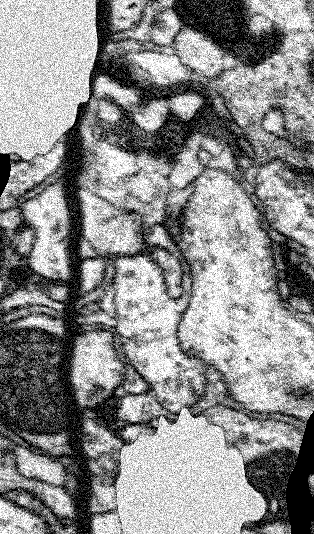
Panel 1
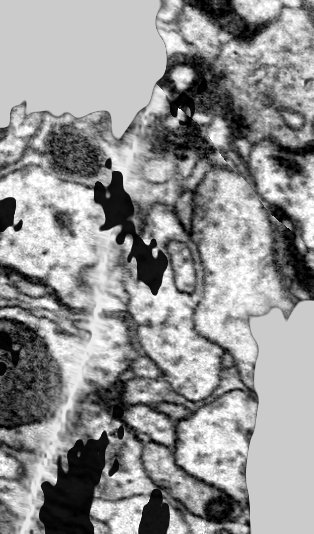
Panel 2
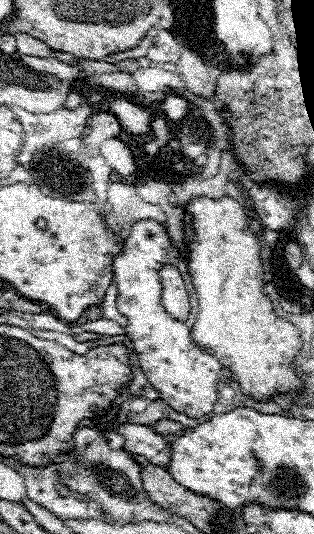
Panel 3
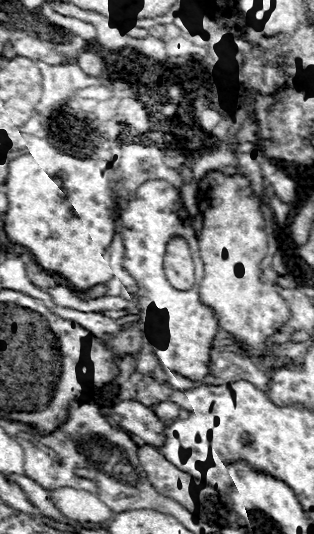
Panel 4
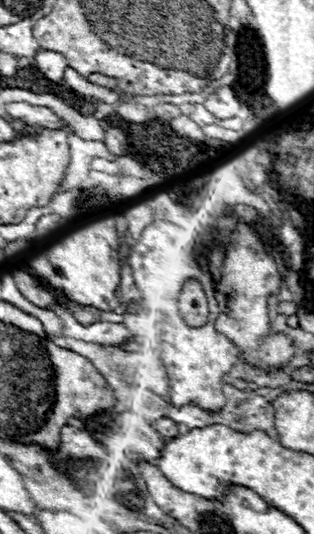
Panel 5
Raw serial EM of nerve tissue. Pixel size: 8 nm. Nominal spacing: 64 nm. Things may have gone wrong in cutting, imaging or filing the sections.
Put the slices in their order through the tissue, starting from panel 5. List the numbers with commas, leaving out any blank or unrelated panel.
5, 4, 3, 2, 1

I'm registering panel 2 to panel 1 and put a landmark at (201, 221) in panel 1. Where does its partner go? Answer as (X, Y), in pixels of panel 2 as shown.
(208, 208)

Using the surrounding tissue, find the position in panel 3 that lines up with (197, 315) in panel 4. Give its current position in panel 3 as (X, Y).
(197, 348)

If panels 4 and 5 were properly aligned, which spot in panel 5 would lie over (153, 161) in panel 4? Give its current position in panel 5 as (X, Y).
(161, 203)

